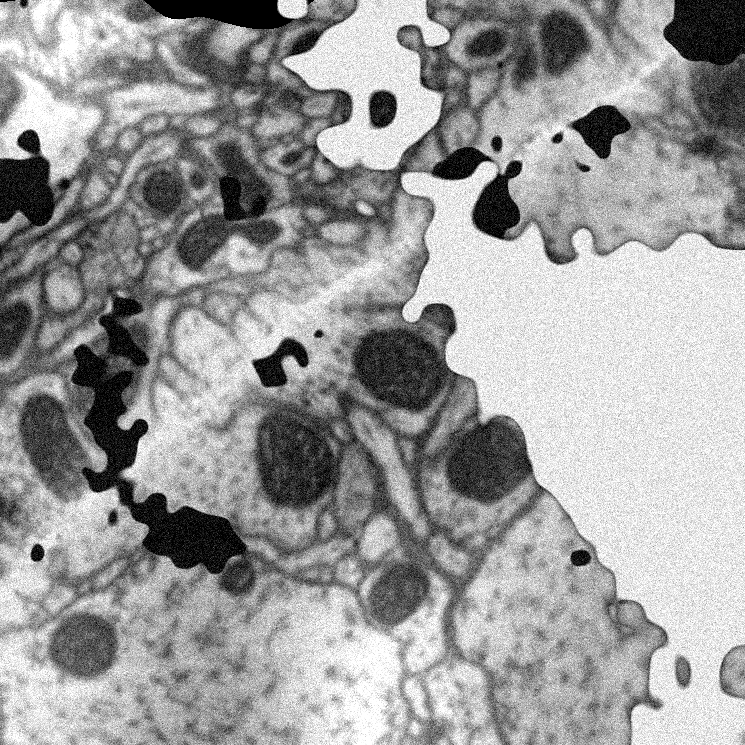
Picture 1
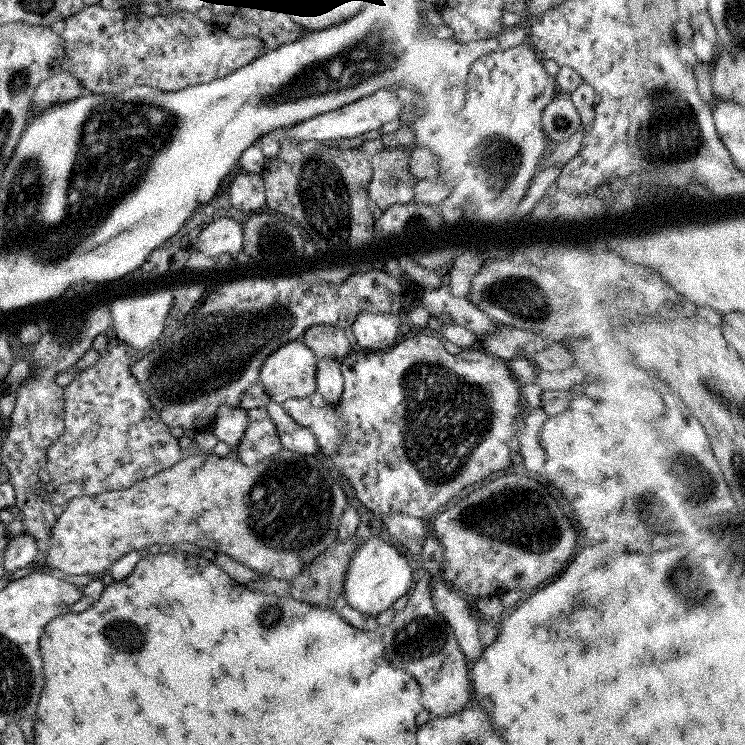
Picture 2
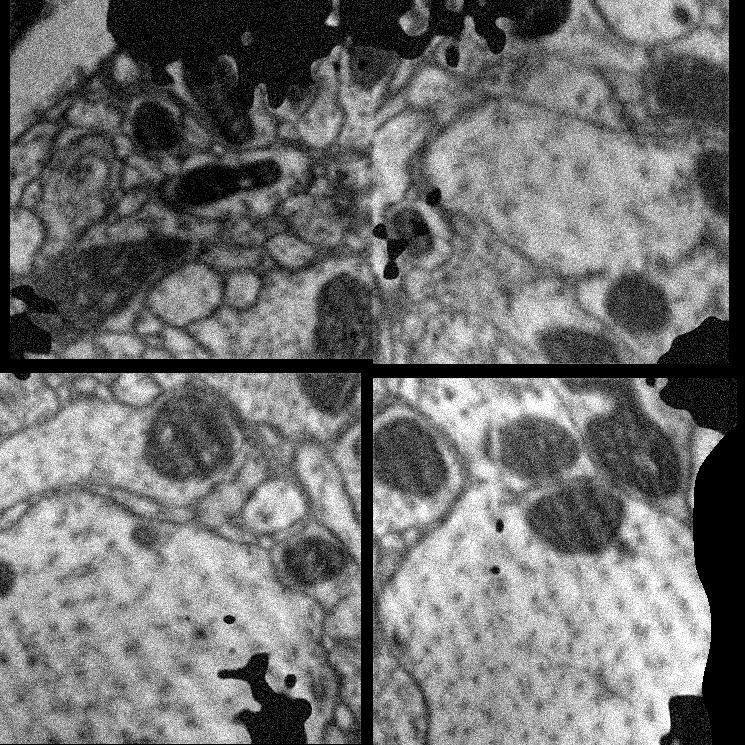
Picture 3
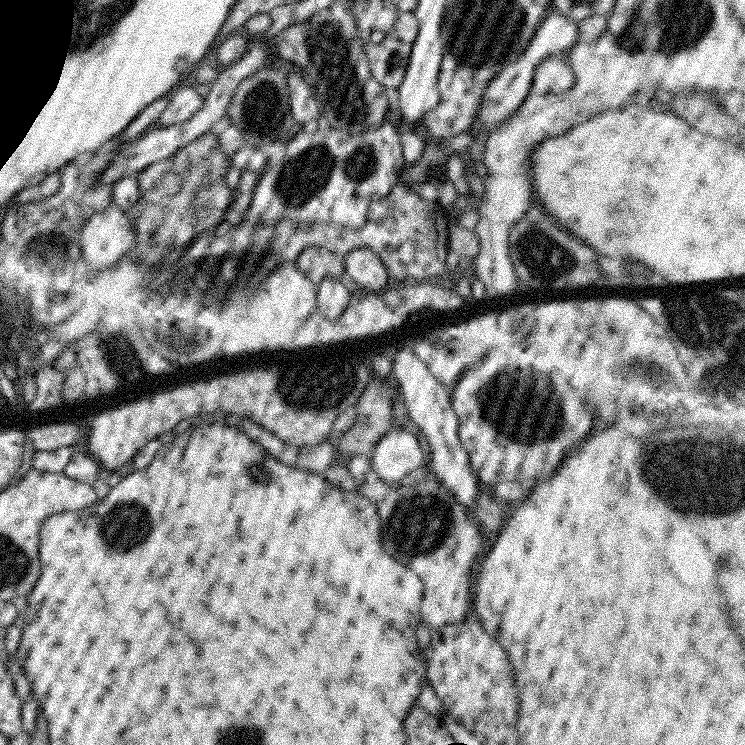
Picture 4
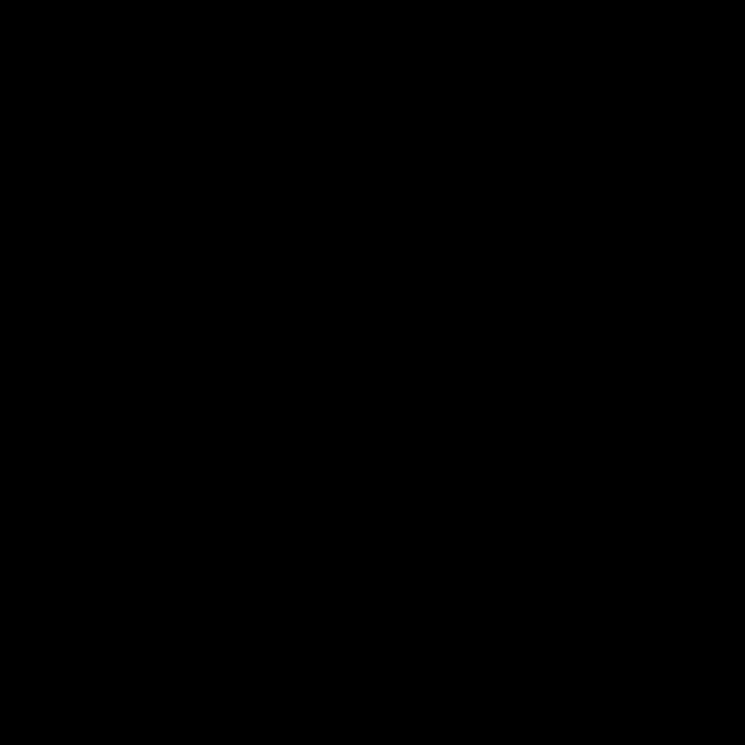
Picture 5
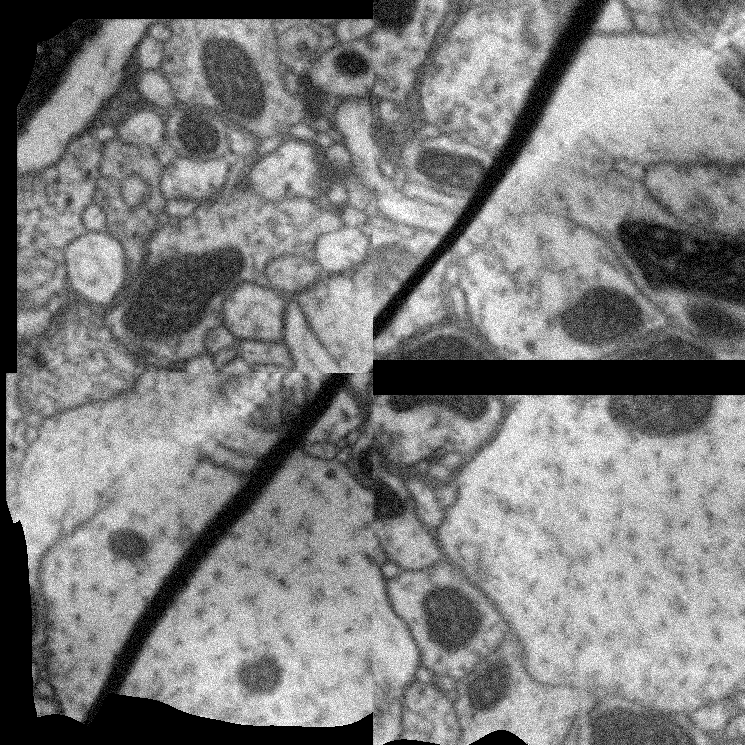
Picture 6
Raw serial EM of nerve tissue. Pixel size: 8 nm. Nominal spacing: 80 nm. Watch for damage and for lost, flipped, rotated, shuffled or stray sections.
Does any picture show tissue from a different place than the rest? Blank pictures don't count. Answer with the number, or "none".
none

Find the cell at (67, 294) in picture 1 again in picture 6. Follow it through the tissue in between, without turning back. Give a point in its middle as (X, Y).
(94, 264)

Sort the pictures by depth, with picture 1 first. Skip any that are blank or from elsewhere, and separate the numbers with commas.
1, 4, 3, 2, 6

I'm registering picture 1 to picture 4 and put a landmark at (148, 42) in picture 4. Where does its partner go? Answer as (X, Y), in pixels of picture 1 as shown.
(54, 130)

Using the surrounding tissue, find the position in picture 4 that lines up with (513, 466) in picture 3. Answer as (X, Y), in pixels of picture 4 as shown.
(642, 411)

